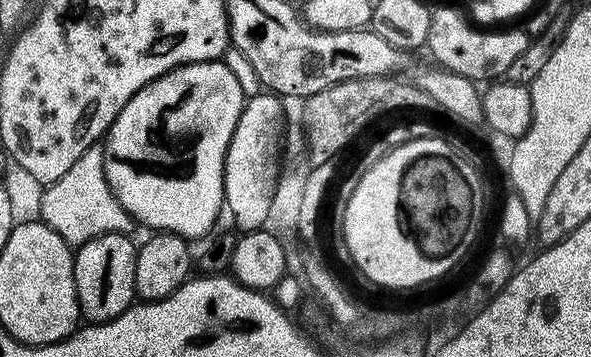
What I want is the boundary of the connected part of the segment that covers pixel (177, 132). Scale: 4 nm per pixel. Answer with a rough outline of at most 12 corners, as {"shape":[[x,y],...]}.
{"shape":[[182,64],[116,114],[102,161],[139,225],[187,240],[224,206],[244,95]]}

